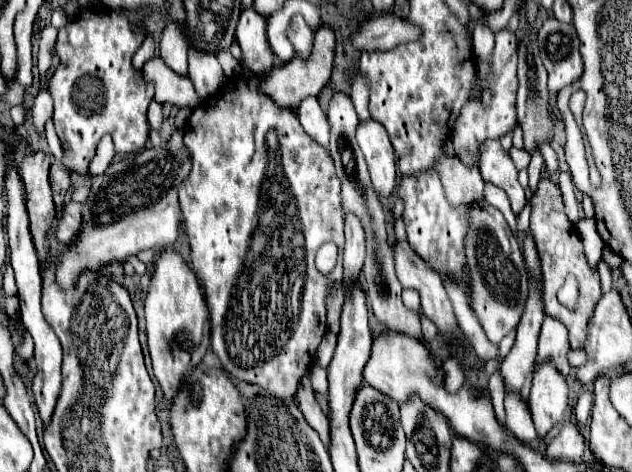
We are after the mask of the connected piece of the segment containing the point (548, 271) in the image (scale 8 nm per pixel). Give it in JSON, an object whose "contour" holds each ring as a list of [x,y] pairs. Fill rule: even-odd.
{"contour":[[[549,177],[539,179],[537,191],[531,195],[529,203],[531,203],[531,233],[535,237],[535,245],[537,245],[537,251],[539,251],[539,257],[541,257],[541,269],[543,269],[543,281],[545,281],[545,315],[561,321],[569,331],[571,347],[581,349],[581,345],[585,341],[587,321],[593,313],[595,303],[603,295],[601,287],[599,287],[599,273],[587,265],[577,229],[575,229],[573,223],[567,221],[567,215],[563,211],[561,191]],[[567,275],[575,277],[577,285],[579,285],[579,299],[577,299],[573,309],[561,305],[559,299],[557,299],[557,291],[563,285]]]}

